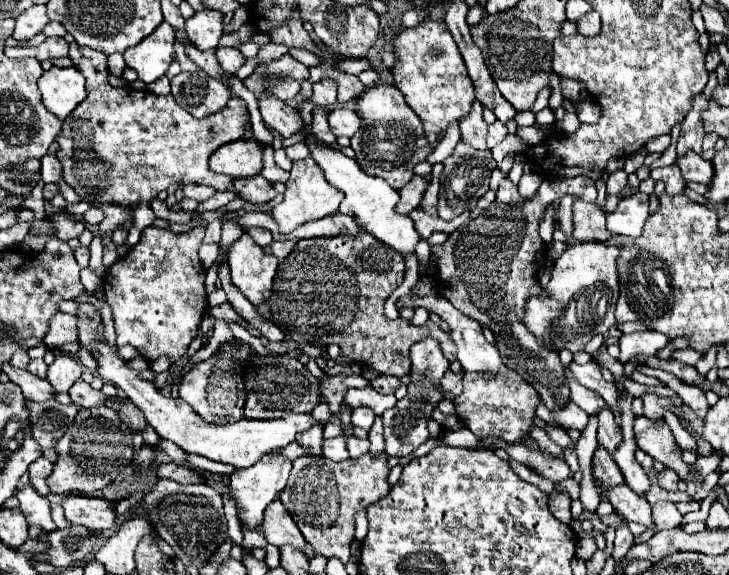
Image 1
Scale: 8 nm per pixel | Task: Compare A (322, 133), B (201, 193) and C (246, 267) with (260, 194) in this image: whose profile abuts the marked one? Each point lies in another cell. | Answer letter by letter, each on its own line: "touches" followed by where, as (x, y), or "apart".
A: apart
B: apart
C: apart

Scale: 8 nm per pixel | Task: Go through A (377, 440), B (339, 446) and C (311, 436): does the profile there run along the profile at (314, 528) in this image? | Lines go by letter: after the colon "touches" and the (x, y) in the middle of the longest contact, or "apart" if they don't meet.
A: touches (374, 454)
B: touches (334, 460)
C: touches (314, 455)

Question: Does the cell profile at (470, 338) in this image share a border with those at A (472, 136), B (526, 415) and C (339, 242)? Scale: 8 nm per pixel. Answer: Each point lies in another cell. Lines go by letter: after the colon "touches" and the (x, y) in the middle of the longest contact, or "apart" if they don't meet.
A: apart
B: touches (483, 372)
C: touches (454, 345)

